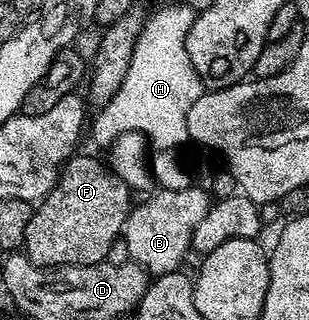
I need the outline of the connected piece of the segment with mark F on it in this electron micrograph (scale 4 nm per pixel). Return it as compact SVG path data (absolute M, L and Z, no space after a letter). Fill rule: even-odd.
M73 155L64 162L56 185L46 194L44 200L33 208L30 223L26 223L23 252L36 265L53 267L63 265L88 265L107 262L111 251L121 240L124 224L134 206L131 203L132 190L103 160L96 157Z

